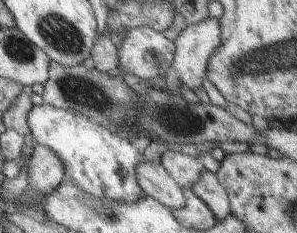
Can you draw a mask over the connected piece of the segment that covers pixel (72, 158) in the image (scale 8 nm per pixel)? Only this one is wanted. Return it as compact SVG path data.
M45 103L34 105L29 110L28 122L35 141L49 146L61 156L67 181L76 187L81 186L90 194L115 201L136 202L140 197L147 196L136 174L137 164L143 161L142 149L135 147L123 135L92 122L74 110L59 109Z

